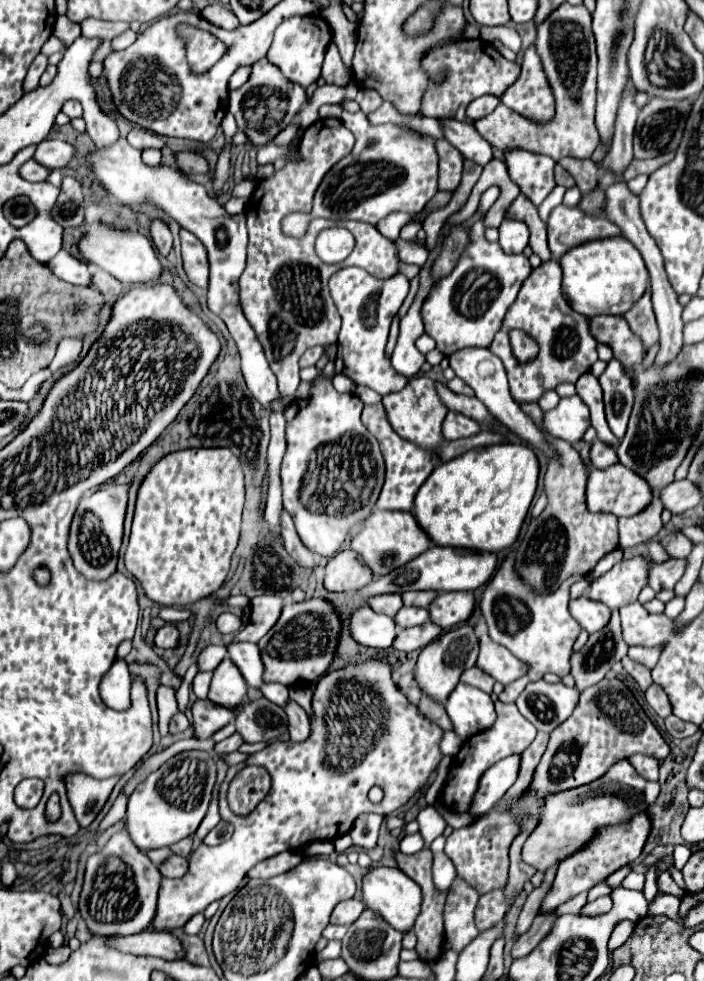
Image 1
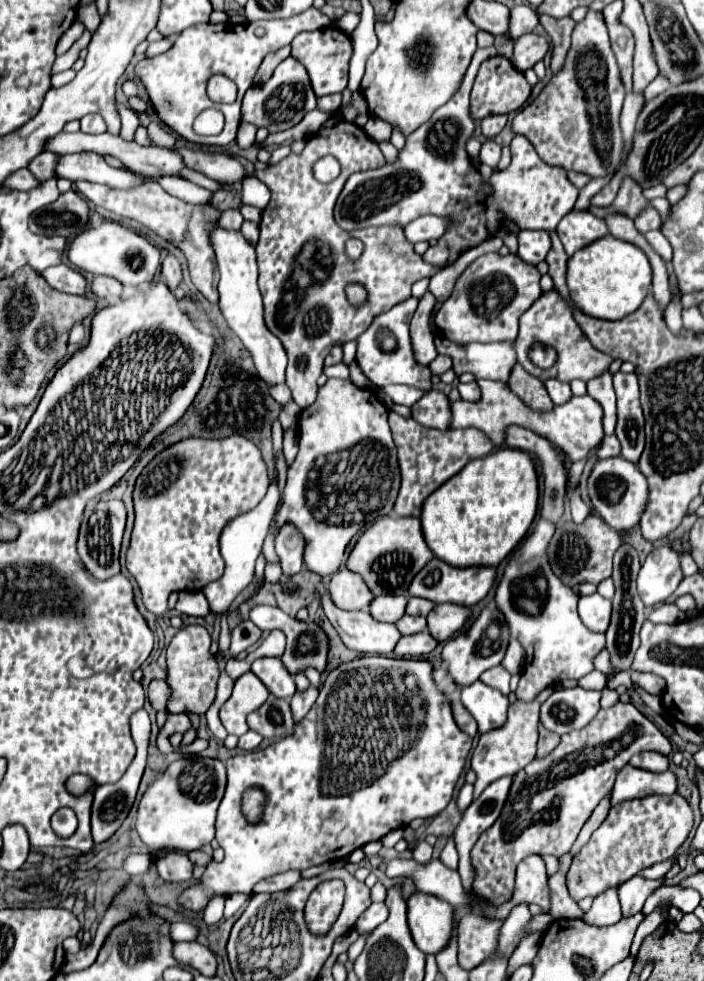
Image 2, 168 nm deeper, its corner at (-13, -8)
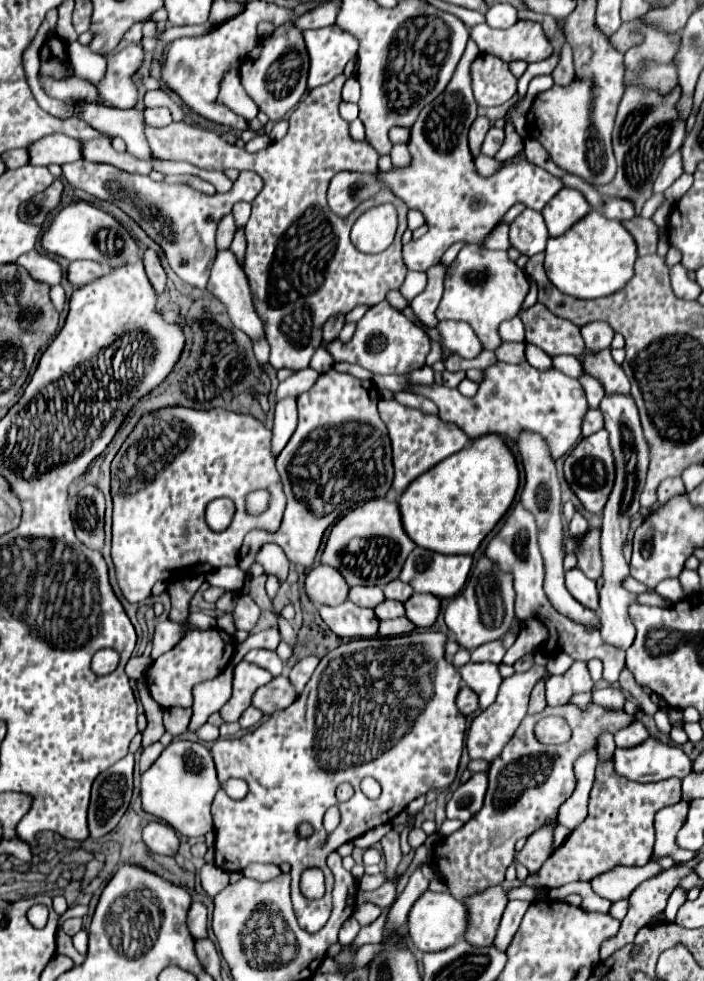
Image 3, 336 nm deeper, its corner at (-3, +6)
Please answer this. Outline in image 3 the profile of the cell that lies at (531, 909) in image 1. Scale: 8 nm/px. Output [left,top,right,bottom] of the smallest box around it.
[599,733,615,759]

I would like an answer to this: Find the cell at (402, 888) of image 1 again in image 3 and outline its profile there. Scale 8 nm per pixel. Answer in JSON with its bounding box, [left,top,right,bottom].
[409,891,469,953]

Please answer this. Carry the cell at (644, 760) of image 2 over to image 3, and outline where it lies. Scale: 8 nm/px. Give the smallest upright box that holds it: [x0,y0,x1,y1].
[615,719,649,747]

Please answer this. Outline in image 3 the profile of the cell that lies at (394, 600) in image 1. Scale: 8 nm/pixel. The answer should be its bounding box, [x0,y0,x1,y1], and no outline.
[349,587,385,607]

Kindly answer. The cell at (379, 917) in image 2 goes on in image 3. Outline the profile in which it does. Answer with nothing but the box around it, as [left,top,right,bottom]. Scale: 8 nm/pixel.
[357,879,397,909]

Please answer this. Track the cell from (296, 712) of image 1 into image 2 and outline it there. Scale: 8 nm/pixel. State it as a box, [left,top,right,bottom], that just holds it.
[291,687,319,723]

